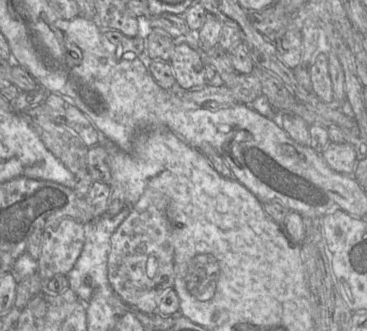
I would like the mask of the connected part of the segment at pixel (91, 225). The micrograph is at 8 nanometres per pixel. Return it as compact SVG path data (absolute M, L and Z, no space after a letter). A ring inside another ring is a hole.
M124 207L118 214L105 213L84 223L84 244L82 251L73 268L66 274L69 287L76 293L79 300L88 303L94 290L98 287L111 287L108 280L108 255L110 251L111 236L129 214L131 207Z

